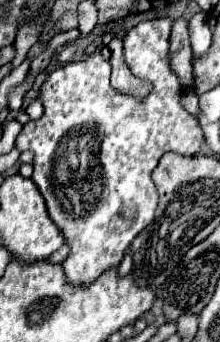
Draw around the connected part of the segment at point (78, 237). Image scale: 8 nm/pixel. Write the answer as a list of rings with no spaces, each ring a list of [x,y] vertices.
[[[154,18],[140,22],[124,36],[124,60],[136,78],[152,84],[148,96],[138,98],[114,90],[110,86],[110,64],[100,52],[94,52],[88,58],[56,68],[46,78],[40,88],[44,114],[38,120],[30,120],[16,138],[16,150],[34,154],[32,180],[46,200],[50,218],[58,224],[66,244],[70,246],[70,254],[62,262],[66,280],[70,284],[92,282],[98,278],[98,274],[102,274],[102,270],[118,266],[132,240],[154,220],[158,208],[158,190],[150,174],[158,166],[160,156],[166,152],[198,154],[204,144],[200,124],[180,104],[182,86],[170,68],[168,54],[170,30],[170,18]]]

